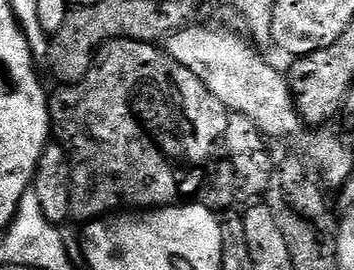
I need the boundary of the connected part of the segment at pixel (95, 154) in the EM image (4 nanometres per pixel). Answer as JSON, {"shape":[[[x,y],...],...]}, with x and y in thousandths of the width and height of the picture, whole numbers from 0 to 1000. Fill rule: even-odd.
{"shape":[[[322,141],[314,156],[294,159],[277,178],[266,211],[266,230],[249,259],[249,274],[223,304],[212,304],[201,315],[181,315],[172,333],[155,348],[147,344],[138,363],[138,389],[144,396],[144,478],[153,507],[164,515],[181,548],[189,552],[189,574],[201,581],[201,807],[209,819],[223,819],[223,830],[243,830],[266,822],[268,811],[294,800],[311,800],[328,785],[345,781],[350,770],[458,770],[477,763],[508,744],[506,700],[517,689],[517,670],[540,644],[540,626],[548,615],[562,615],[585,581],[596,570],[596,552],[607,541],[607,522],[616,530],[627,515],[630,493],[641,485],[641,444],[647,433],[647,411],[636,400],[636,385],[624,385],[624,370],[613,370],[613,356],[602,356],[602,341],[590,341],[590,326],[579,326],[579,311],[568,311],[568,296],[556,296],[556,281],[545,281],[545,267],[534,267],[534,252],[523,252],[511,237],[500,237],[500,222],[489,222],[472,204],[469,181],[452,178],[446,167],[421,156],[390,156],[373,141]]]}

